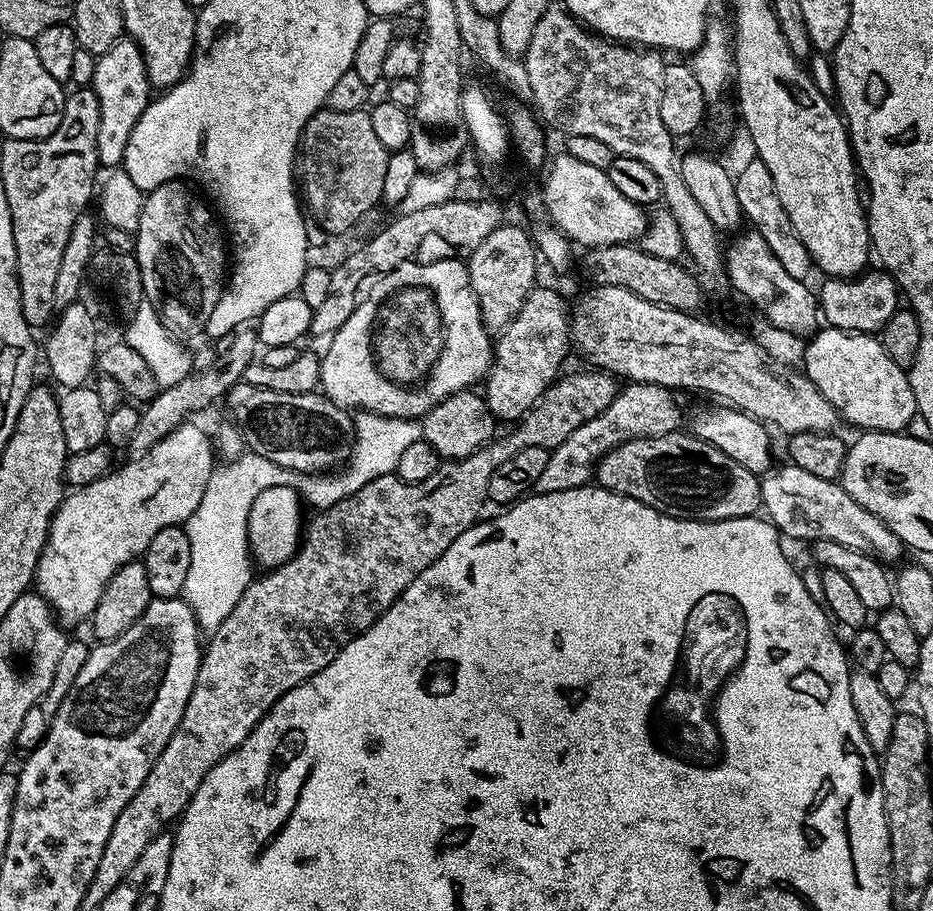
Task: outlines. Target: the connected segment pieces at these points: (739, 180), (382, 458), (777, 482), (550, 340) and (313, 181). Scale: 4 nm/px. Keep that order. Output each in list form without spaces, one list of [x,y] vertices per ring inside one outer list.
[[[759,157],[755,158],[741,174],[734,178],[734,184],[743,217],[748,222],[752,222],[751,227],[762,235],[774,256],[778,258],[778,262],[785,267],[792,278],[807,279],[810,270],[813,271],[814,268],[812,256],[806,250],[805,243],[798,238],[797,231],[794,230],[793,222],[785,206],[782,205],[778,190],[775,189],[774,178],[771,177],[766,164]]]
[[[361,411],[354,420],[352,451],[339,470],[327,474],[291,472],[251,450],[237,461],[217,463],[210,474],[210,482],[206,482],[206,490],[202,490],[198,510],[194,510],[183,525],[190,538],[190,570],[186,574],[182,598],[192,607],[201,629],[208,634],[216,632],[218,626],[226,622],[226,614],[238,606],[238,598],[242,598],[254,579],[254,561],[248,550],[248,515],[250,506],[254,506],[254,498],[258,498],[262,490],[274,486],[294,486],[307,503],[309,500],[313,504],[313,509],[329,508],[345,496],[353,496],[362,490],[362,486],[374,482],[374,478],[393,475],[402,450],[420,442],[423,434],[424,426],[419,419],[403,420]]]
[[[791,462],[785,463],[785,465],[785,468],[773,467],[760,481],[760,503],[767,519],[772,521],[777,532],[783,534],[787,539],[789,536],[792,540],[838,542],[842,546],[850,546],[854,550],[865,552],[867,556],[873,556],[874,559],[881,562],[896,560],[900,555],[905,555],[906,549],[902,541],[884,525],[882,520],[874,514],[870,514],[870,510],[866,510],[866,506],[862,506],[854,498],[850,498],[843,483],[817,478],[815,474],[809,474],[807,470],[802,470]]]
[[[537,286],[522,302],[522,310],[495,337],[492,349],[492,365],[482,384],[482,395],[497,421],[519,421],[544,395],[544,391],[555,384],[561,375],[560,367],[570,349],[570,316],[564,312],[564,300],[552,288]]]
[[[323,107],[306,122],[304,133],[298,145],[298,184],[302,189],[302,200],[311,219],[329,237],[336,238],[348,232],[372,207],[383,201],[382,186],[386,182],[386,162],[389,151],[376,137],[374,125],[370,122],[370,111],[330,110]]]

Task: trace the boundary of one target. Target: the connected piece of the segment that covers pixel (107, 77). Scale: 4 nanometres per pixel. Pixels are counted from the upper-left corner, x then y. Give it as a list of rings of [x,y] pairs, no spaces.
[[[122,38],[106,54],[95,57],[96,69],[92,72],[90,87],[98,98],[98,158],[108,170],[116,170],[123,165],[126,146],[130,134],[142,118],[150,99],[150,85],[146,74],[146,62],[140,47],[130,38]]]

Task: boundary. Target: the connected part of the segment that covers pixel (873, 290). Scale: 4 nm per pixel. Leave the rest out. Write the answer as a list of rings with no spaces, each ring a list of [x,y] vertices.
[[[865,270],[859,276],[847,278],[828,278],[818,288],[818,307],[823,323],[829,328],[843,332],[866,332],[879,334],[894,318],[897,308],[902,304],[902,293],[896,279],[886,271]]]

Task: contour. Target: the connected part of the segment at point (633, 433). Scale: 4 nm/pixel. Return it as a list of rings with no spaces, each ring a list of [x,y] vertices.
[[[625,383],[617,391],[614,402],[610,402],[610,406],[602,410],[602,414],[578,426],[578,430],[574,430],[574,434],[570,434],[566,442],[549,451],[548,461],[538,478],[535,491],[557,492],[585,487],[593,479],[597,460],[602,459],[618,445],[628,440],[661,436],[677,431],[681,427],[680,404],[672,396],[675,396],[673,389],[663,388],[657,384]]]

